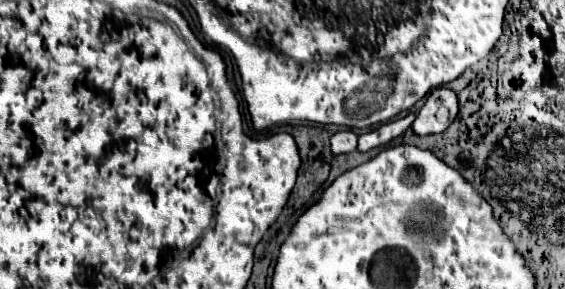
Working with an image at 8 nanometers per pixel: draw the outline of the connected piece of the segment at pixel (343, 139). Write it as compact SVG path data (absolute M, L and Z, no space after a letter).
M340 130L330 138L332 154L346 154L356 150L358 146L358 134L354 130Z

